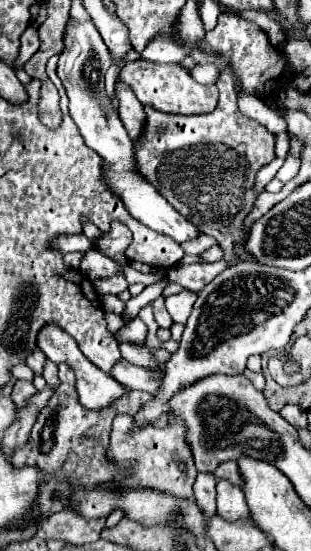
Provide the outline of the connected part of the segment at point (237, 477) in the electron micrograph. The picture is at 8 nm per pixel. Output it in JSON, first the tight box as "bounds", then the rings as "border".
{"bounds":[214,462,244,486],"border":[[[224,462],[224,464],[220,464],[220,468],[216,468],[214,476],[216,476],[216,478],[230,480],[230,482],[236,484],[236,486],[240,486],[240,484],[244,482],[244,480],[242,480],[242,474],[240,474],[240,470],[238,470],[238,462]]]}

